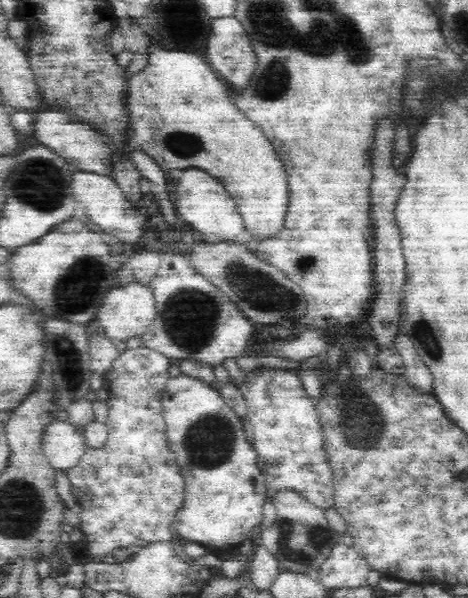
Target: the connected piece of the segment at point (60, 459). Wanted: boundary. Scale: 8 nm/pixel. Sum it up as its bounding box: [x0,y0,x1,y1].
[42,419,85,471]

